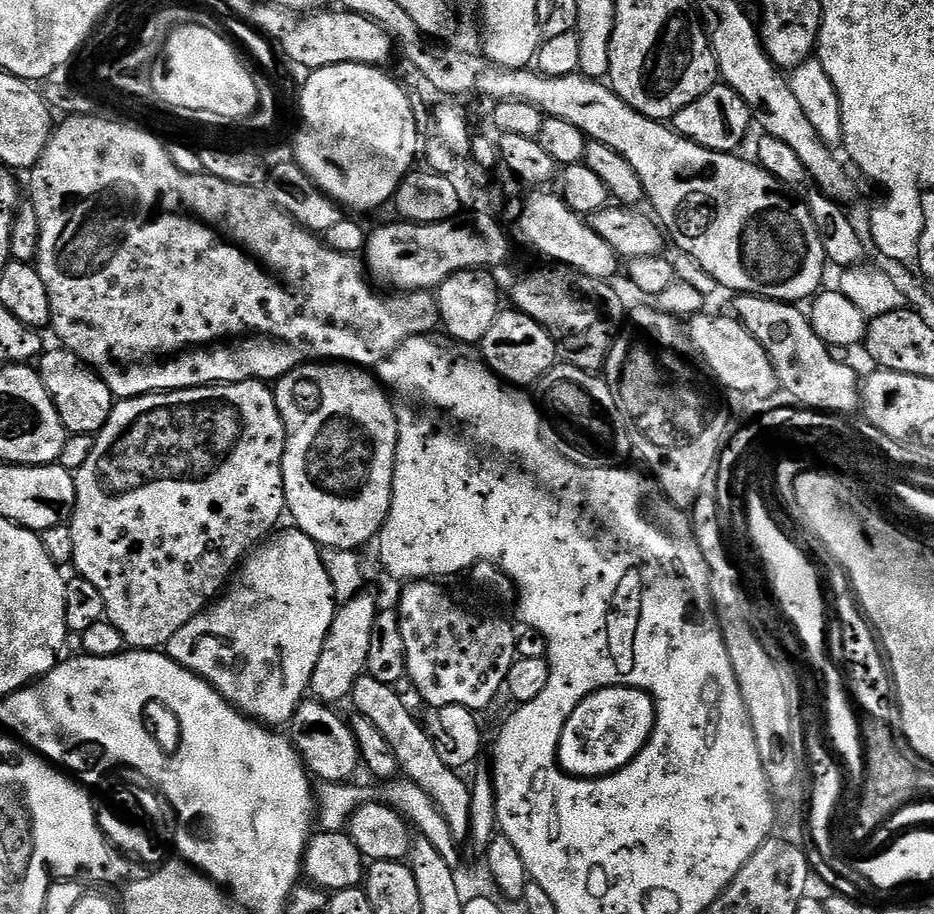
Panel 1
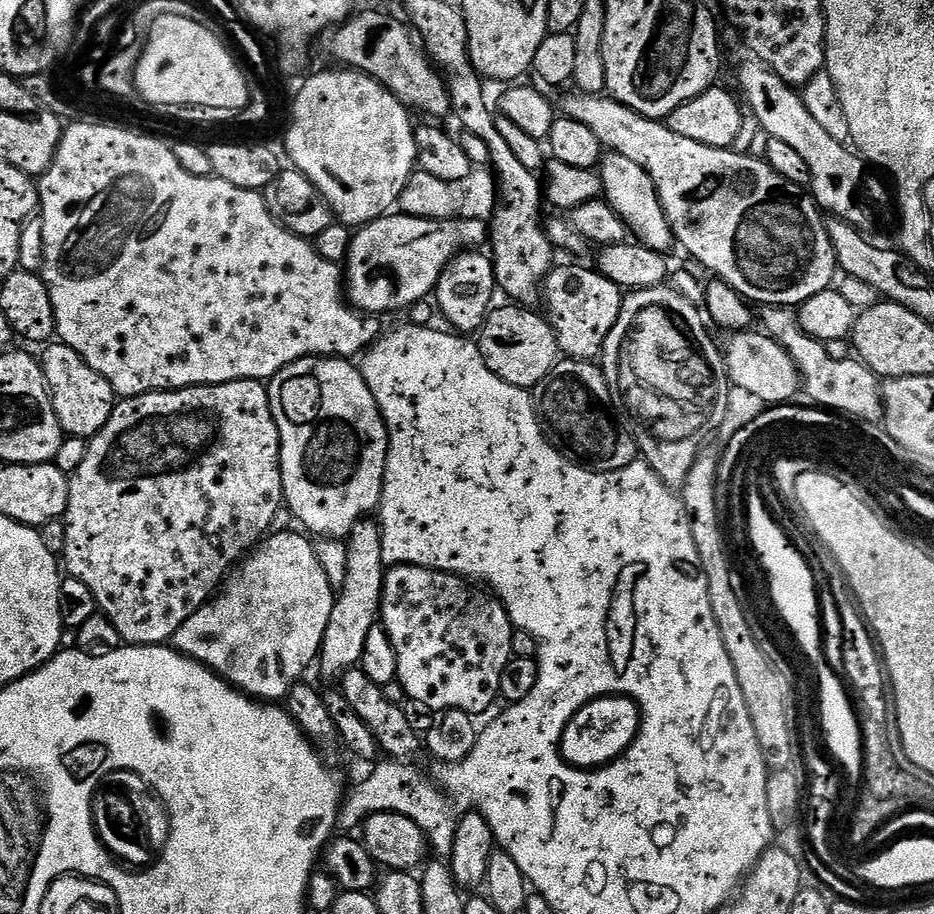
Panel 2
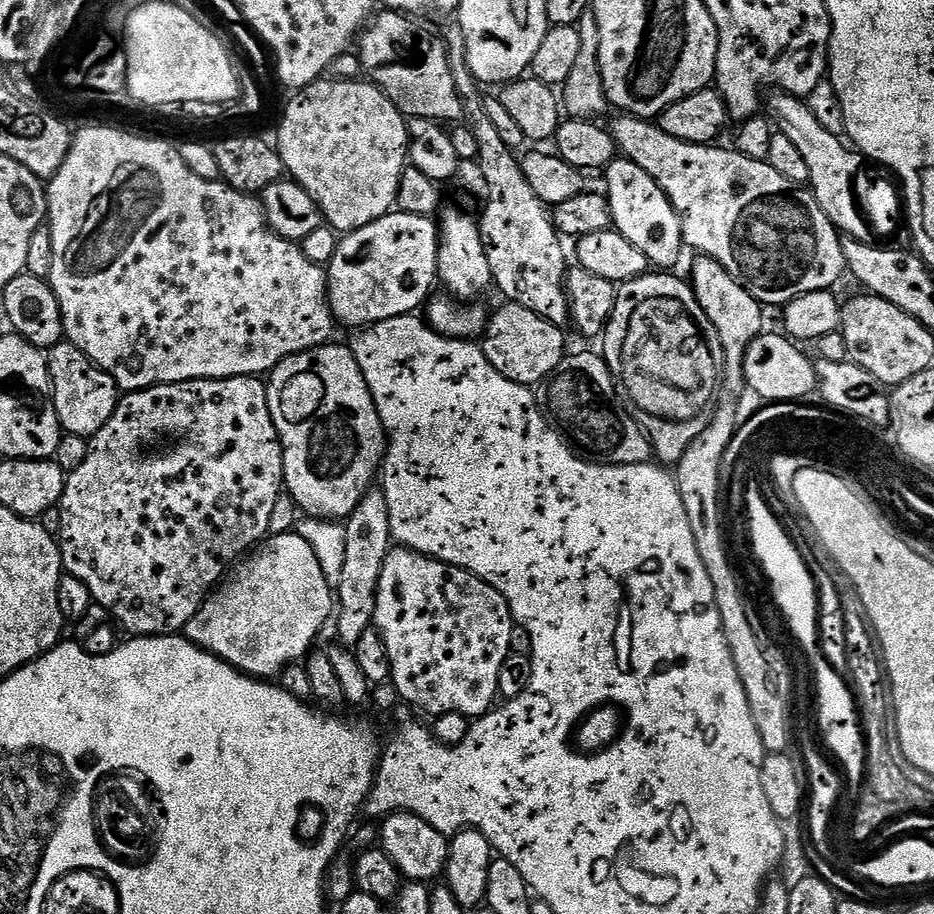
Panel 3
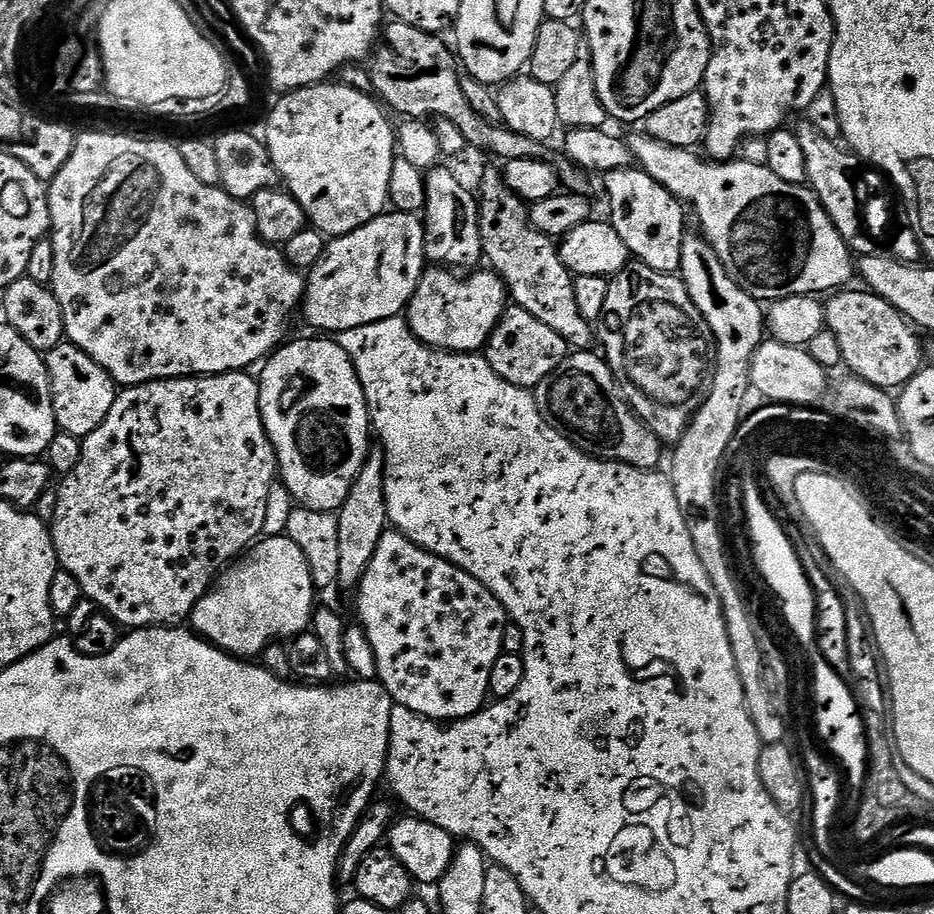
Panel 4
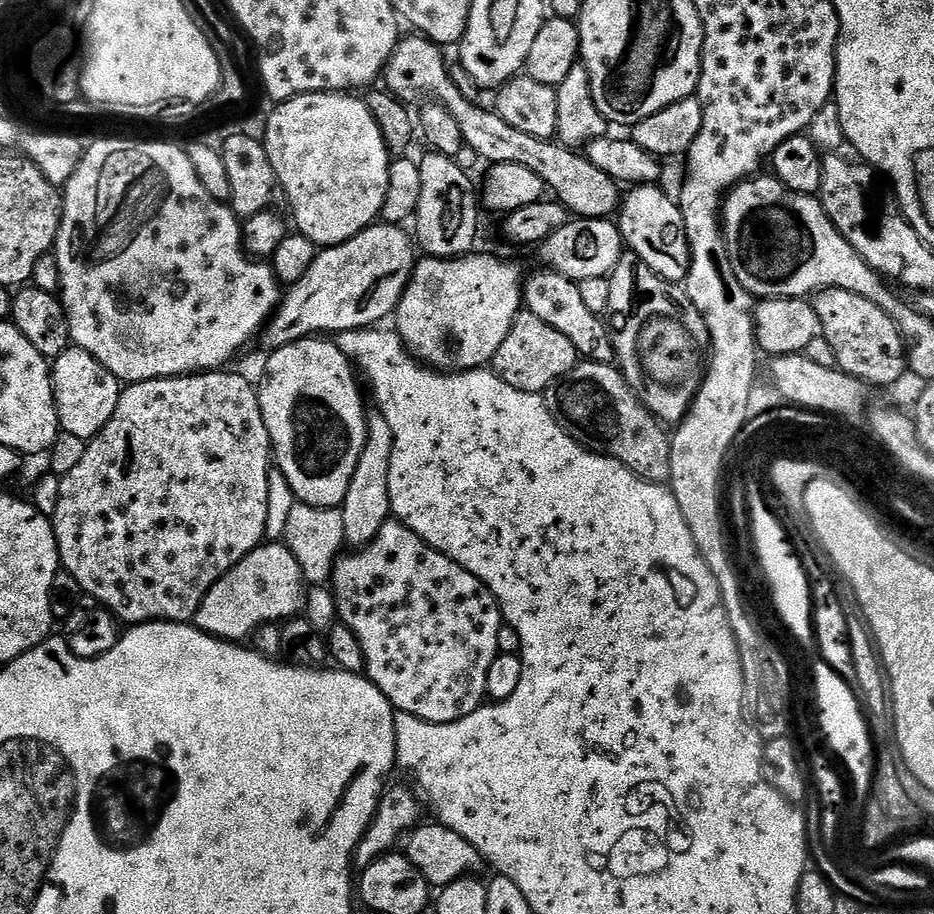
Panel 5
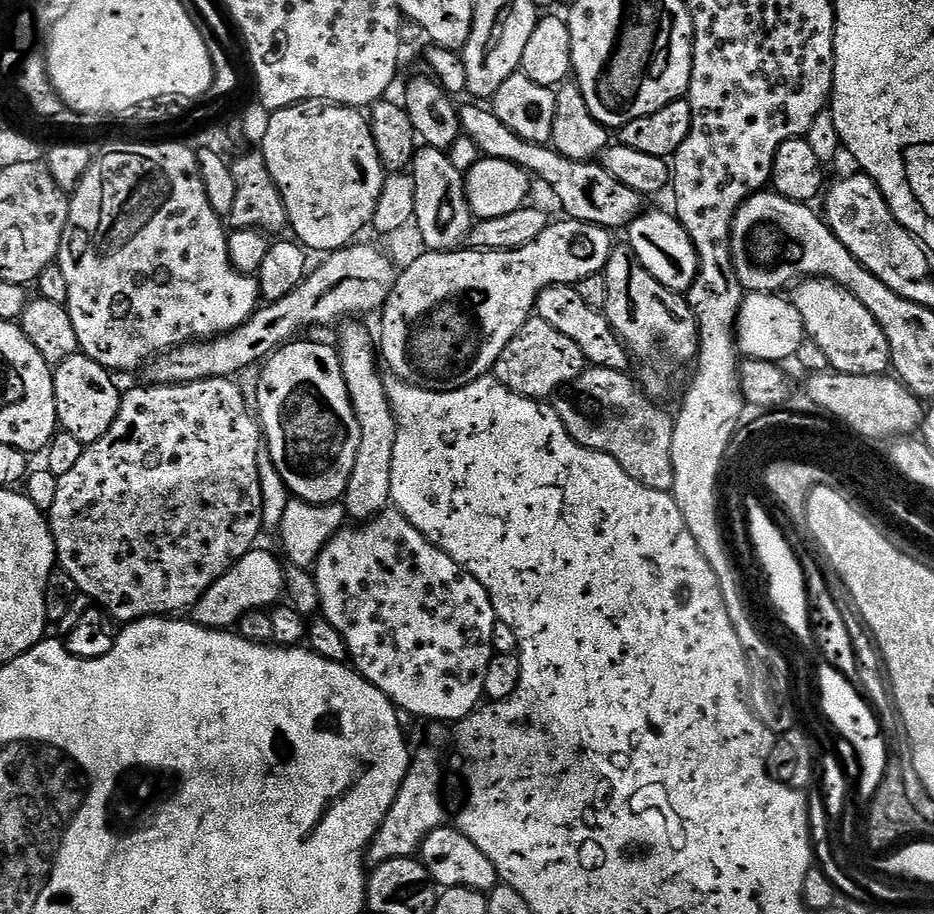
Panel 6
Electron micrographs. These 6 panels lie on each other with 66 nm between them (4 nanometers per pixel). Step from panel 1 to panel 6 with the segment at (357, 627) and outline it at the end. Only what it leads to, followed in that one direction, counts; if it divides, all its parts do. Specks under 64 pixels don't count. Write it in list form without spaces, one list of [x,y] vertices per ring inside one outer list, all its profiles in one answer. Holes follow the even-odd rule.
[[[344,322],[339,325],[340,366],[352,409],[356,415],[356,428],[360,431],[358,454],[354,458],[354,470],[350,470],[350,482],[346,486],[342,503],[345,513],[353,521],[367,522],[389,507],[390,466],[394,458],[394,438],[396,423],[392,417],[392,407],[384,389],[384,376],[376,373],[378,352],[374,347],[374,336],[363,328],[360,322]]]

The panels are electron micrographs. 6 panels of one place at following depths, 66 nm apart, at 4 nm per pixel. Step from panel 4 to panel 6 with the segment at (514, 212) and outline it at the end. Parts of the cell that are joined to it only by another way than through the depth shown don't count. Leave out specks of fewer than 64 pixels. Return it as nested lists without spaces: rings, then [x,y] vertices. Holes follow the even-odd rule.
[[[558,284],[555,288],[542,290],[536,300],[534,312],[546,322],[550,322],[550,326],[554,326],[554,330],[558,330],[558,334],[566,334],[566,338],[570,338],[570,342],[575,342],[578,350],[582,350],[584,359],[589,365],[615,372],[627,373],[629,371],[628,349],[617,338],[615,330],[609,326],[608,318],[603,311],[586,306],[586,302],[582,302],[575,286]]]

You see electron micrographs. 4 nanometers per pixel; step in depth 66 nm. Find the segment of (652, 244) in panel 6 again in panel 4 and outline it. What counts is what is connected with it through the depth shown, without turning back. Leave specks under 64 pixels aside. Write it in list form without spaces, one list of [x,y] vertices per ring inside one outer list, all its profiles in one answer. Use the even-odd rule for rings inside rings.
[[[639,167],[623,168],[607,173],[603,177],[608,200],[612,203],[610,223],[618,230],[618,238],[628,247],[629,253],[639,263],[659,272],[676,274],[682,262],[682,242],[686,235],[684,212],[686,208],[670,190],[666,190],[650,174]]]

